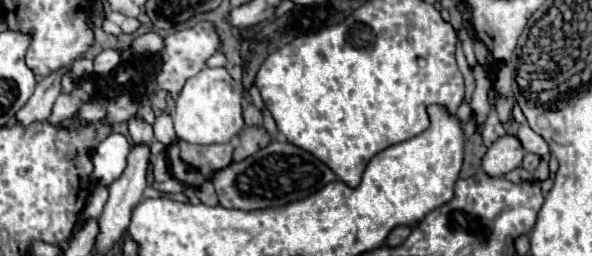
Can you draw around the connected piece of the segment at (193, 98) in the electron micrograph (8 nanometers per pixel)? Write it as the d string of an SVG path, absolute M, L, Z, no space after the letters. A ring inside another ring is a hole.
M203 68L197 76L189 78L177 98L173 116L177 138L191 144L221 144L231 142L243 128L241 114L241 86L229 76L225 68Z

